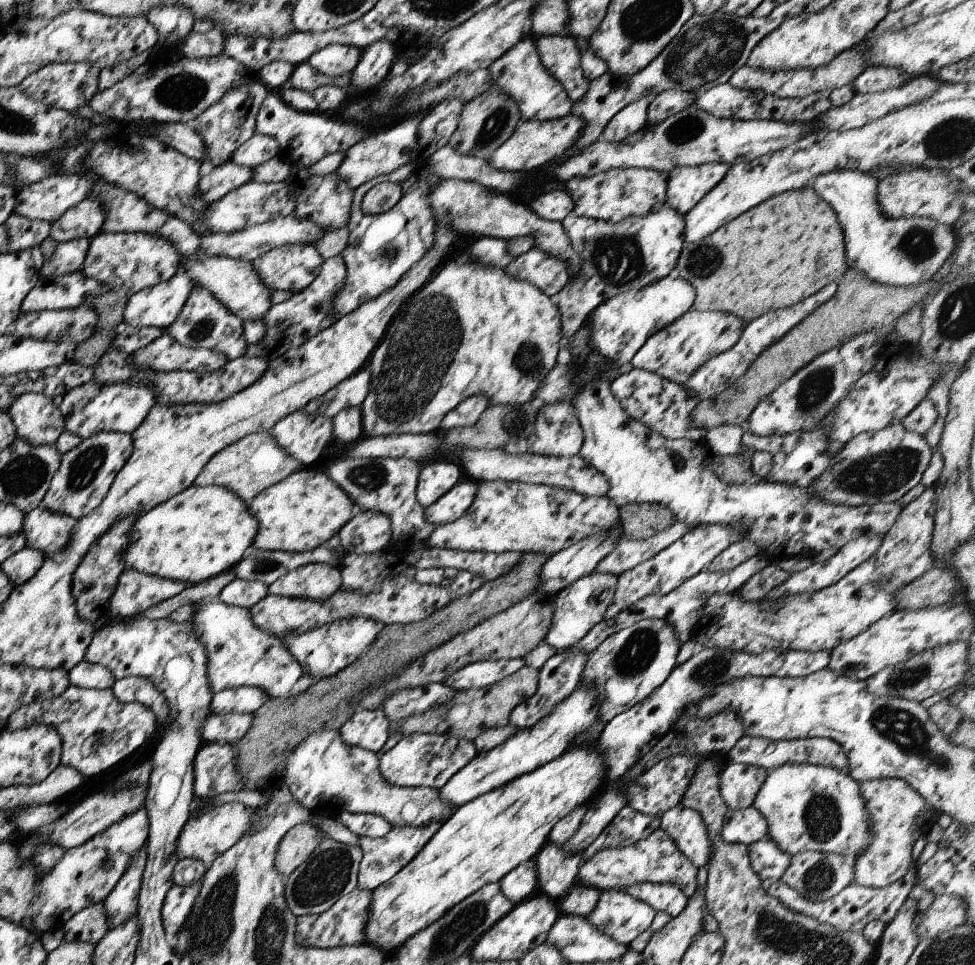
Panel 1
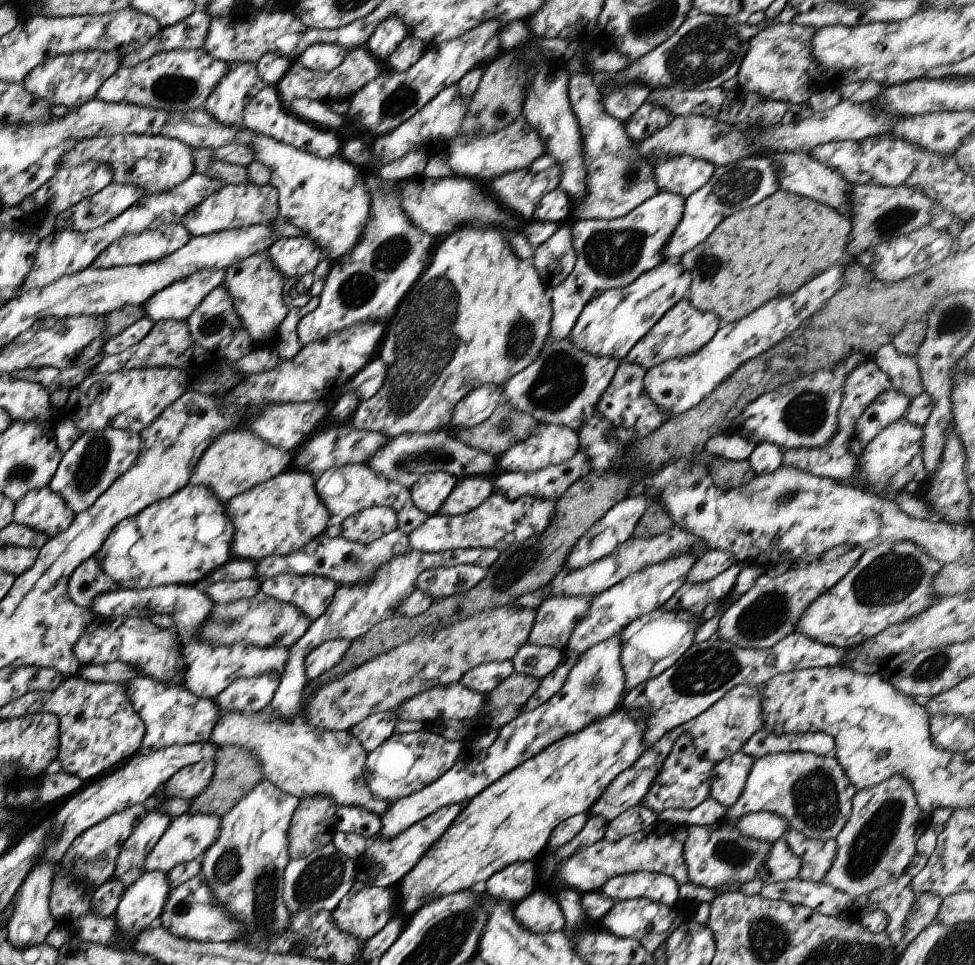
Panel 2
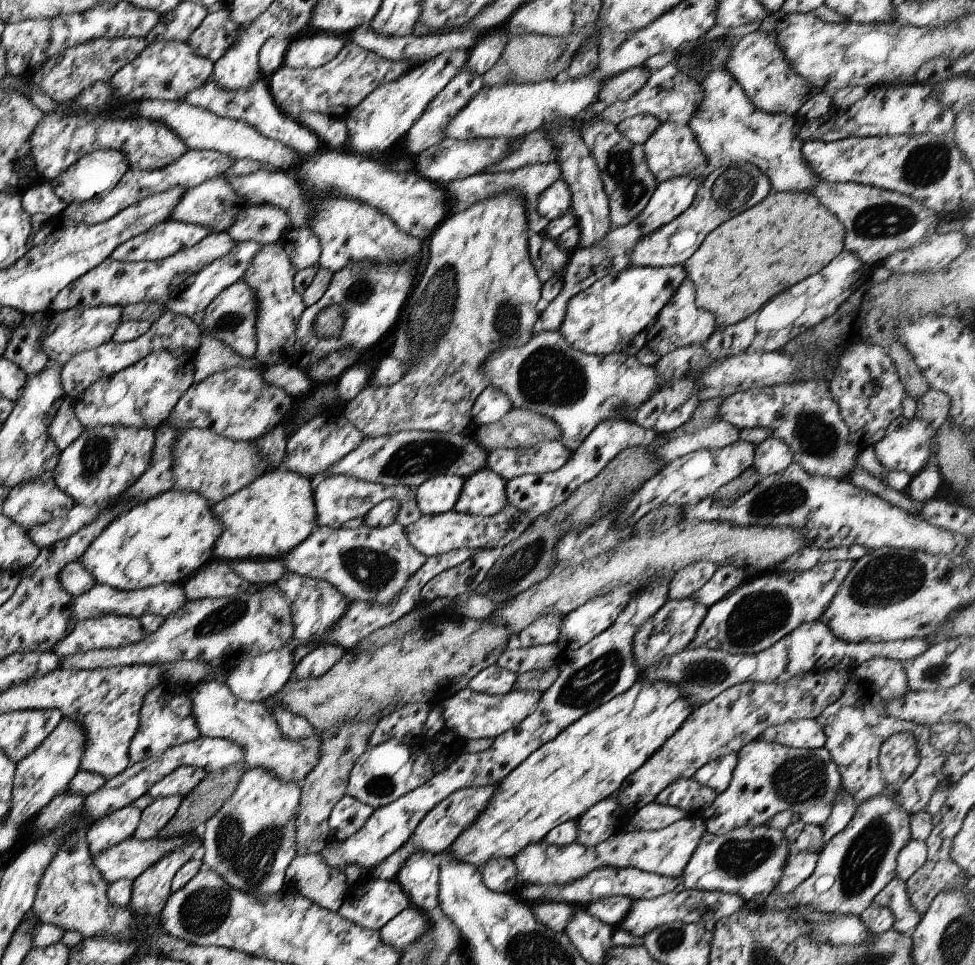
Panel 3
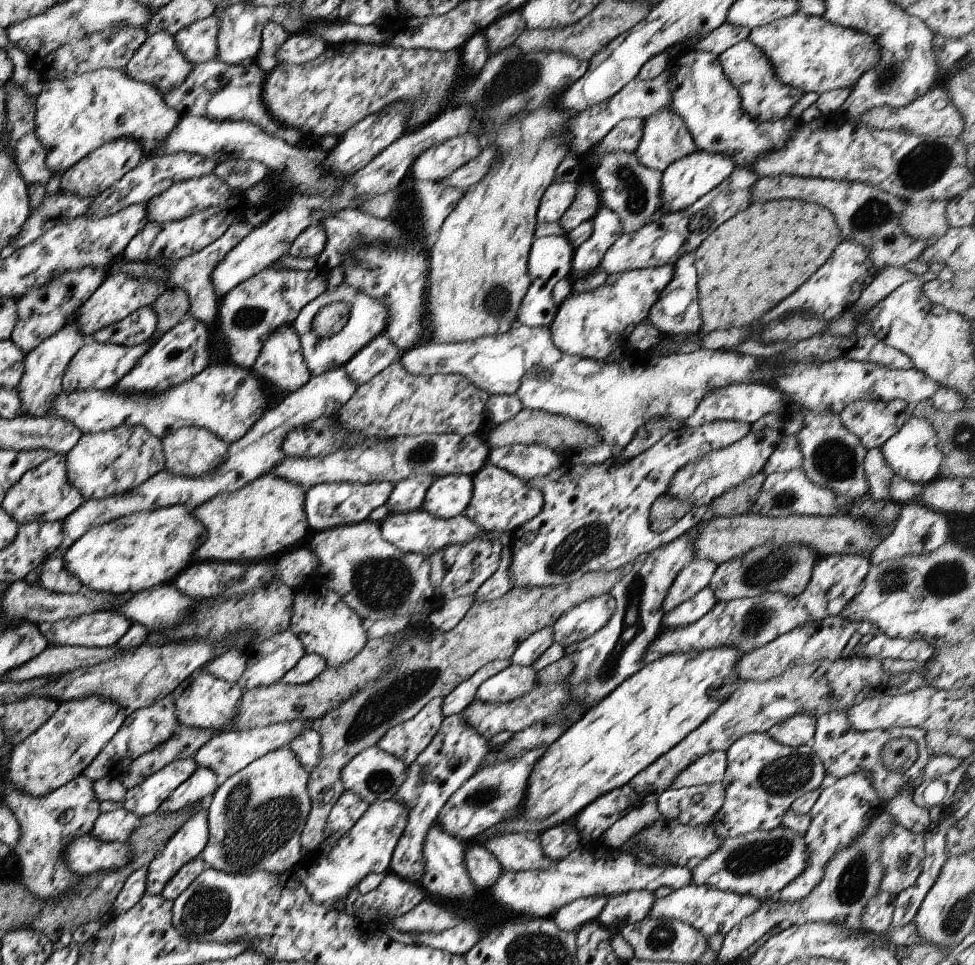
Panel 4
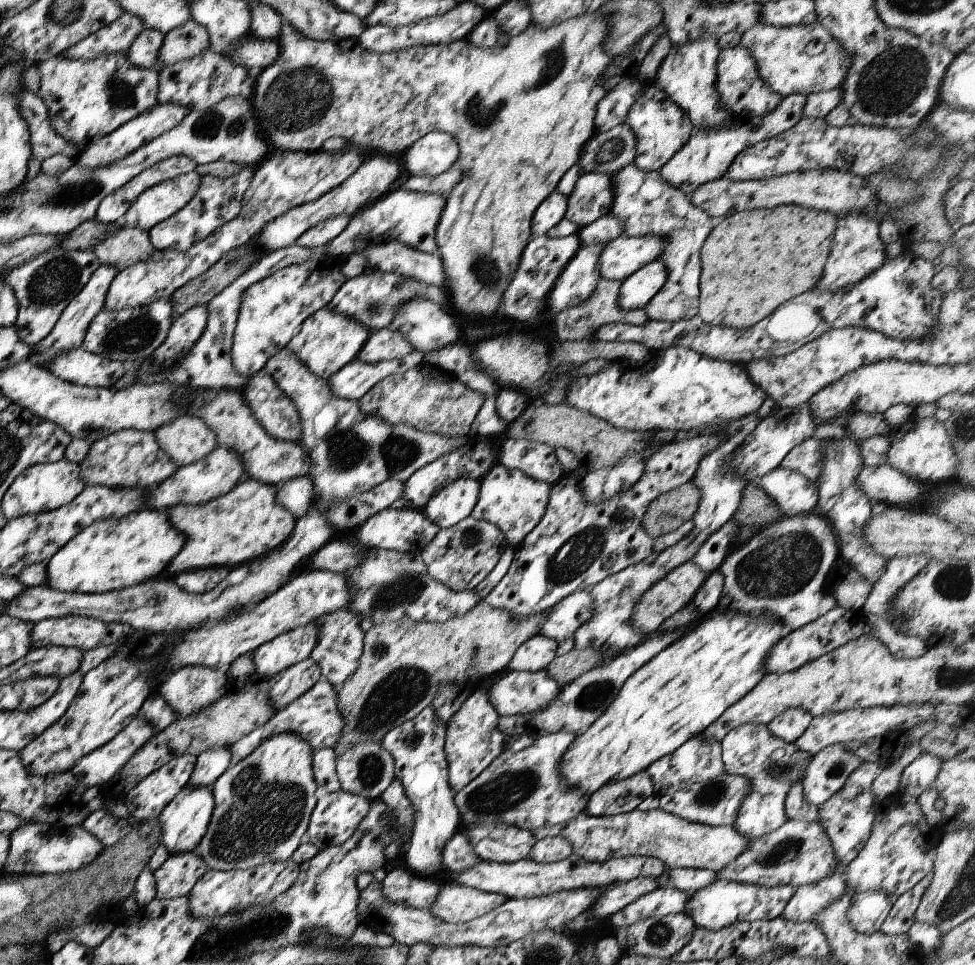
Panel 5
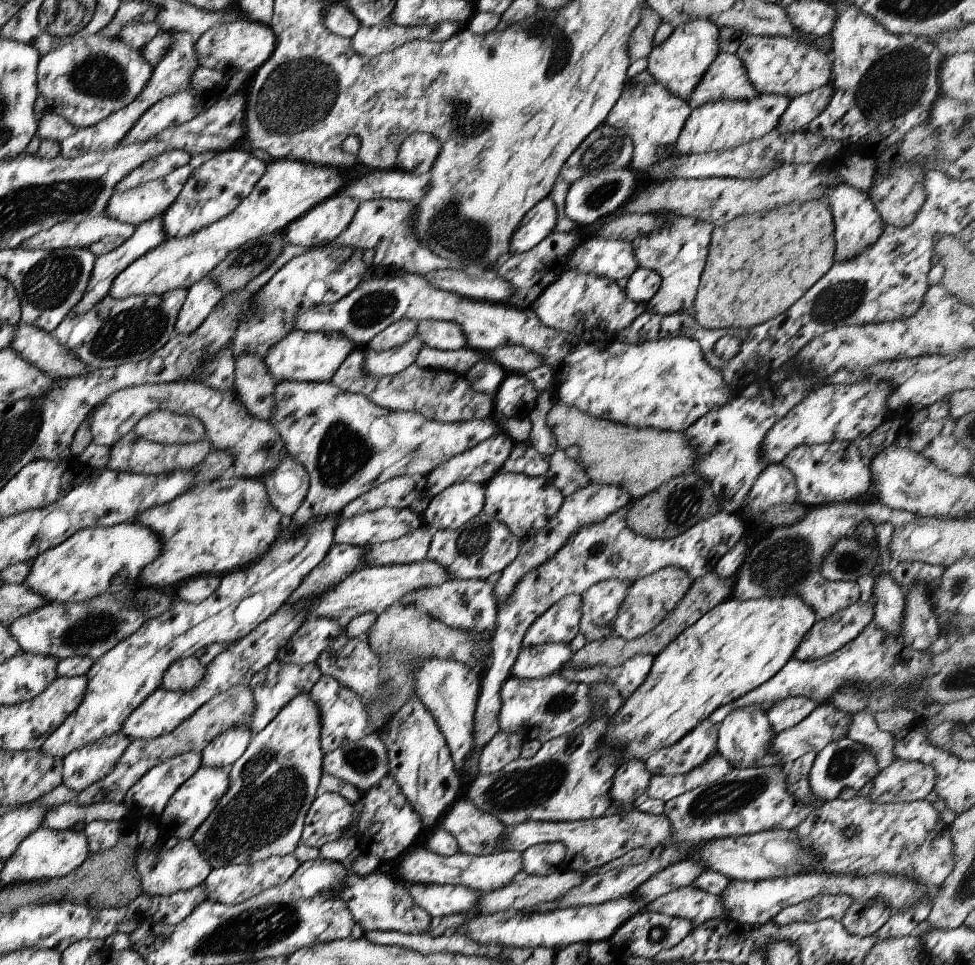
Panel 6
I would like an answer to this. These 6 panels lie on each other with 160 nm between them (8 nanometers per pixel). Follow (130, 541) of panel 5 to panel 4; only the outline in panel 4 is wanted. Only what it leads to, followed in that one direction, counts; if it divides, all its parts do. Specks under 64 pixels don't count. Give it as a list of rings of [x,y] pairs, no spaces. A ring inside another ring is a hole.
[[[174,504],[155,510],[139,511],[91,527],[76,541],[68,543],[69,548],[62,556],[65,568],[79,579],[82,587],[116,595],[132,594],[157,585],[169,584],[185,567],[194,562],[194,552],[206,539],[205,527],[190,512],[186,506]]]

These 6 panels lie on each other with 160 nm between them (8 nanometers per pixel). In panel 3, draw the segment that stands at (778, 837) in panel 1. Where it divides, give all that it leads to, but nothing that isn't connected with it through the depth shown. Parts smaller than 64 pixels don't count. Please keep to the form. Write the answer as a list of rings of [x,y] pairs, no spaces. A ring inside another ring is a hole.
[[[755,739],[737,752],[737,764],[728,787],[718,794],[711,806],[700,813],[711,834],[723,834],[737,827],[758,827],[779,811],[798,815],[805,824],[823,825],[830,807],[840,792],[840,774],[825,747],[794,749]]]

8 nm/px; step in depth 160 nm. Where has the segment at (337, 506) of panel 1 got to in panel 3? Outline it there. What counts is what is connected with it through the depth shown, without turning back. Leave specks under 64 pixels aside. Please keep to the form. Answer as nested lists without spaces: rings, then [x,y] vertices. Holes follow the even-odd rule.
[[[275,468],[259,475],[251,484],[240,488],[231,496],[210,506],[213,516],[223,525],[219,538],[214,542],[212,556],[216,560],[232,562],[249,559],[276,559],[287,554],[303,542],[316,526],[316,512],[310,479],[293,471]]]

